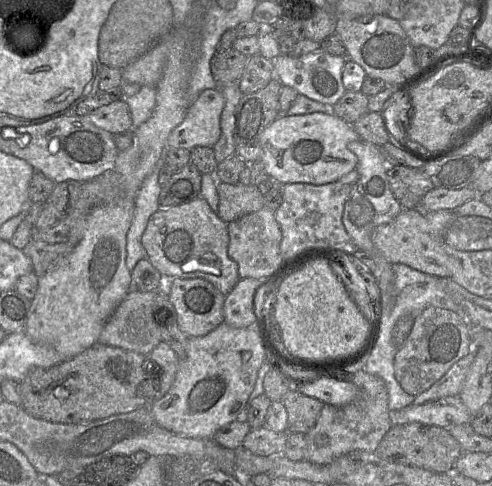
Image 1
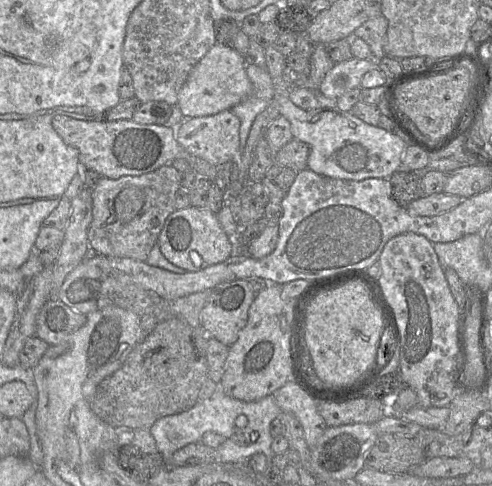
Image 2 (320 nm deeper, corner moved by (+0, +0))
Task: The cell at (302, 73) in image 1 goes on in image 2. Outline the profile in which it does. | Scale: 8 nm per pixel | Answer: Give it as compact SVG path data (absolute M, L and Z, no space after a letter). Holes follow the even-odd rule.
M358 59L335 63L325 75L319 92L329 99L337 99L346 91L360 87L362 77L370 70L378 68L377 60Z

